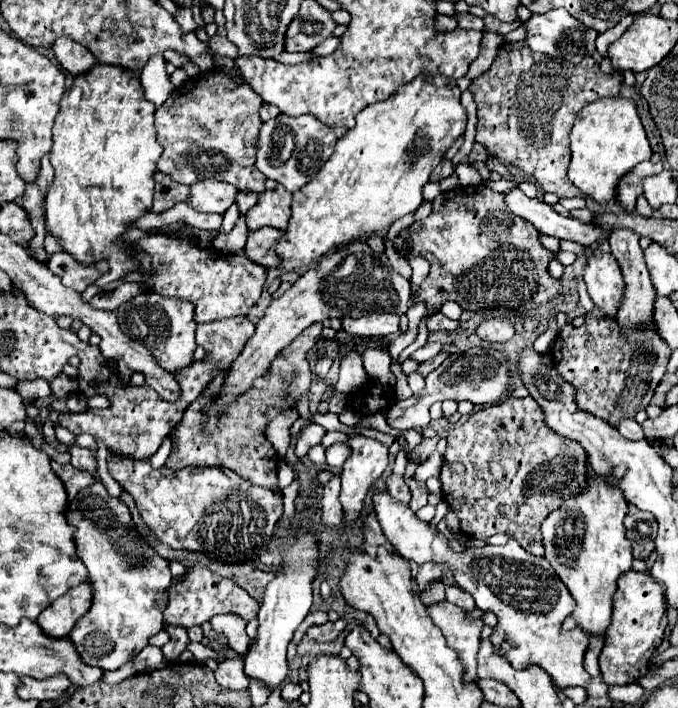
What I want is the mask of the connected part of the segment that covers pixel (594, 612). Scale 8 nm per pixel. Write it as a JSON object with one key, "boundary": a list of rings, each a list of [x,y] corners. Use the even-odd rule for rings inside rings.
{"boundary":[[[594,476],[594,480],[588,480],[586,490],[582,490],[576,498],[566,500],[558,510],[550,512],[546,522],[542,522],[542,536],[544,536],[544,548],[546,548],[544,558],[552,564],[552,568],[556,570],[560,580],[568,586],[574,602],[576,602],[576,608],[564,620],[562,630],[582,628],[582,632],[588,636],[604,636],[606,634],[610,620],[612,620],[612,604],[614,604],[612,596],[618,588],[616,582],[618,582],[620,574],[632,570],[632,562],[634,562],[632,548],[630,548],[630,542],[626,538],[626,528],[624,528],[626,508],[628,508],[628,502],[622,496],[622,492],[618,490],[618,486],[614,482],[608,484],[600,476]]]}

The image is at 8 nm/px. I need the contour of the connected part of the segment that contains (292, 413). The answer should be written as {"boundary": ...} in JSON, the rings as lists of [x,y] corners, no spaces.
{"boundary":[[[290,408],[290,410],[278,414],[278,416],[268,424],[268,428],[266,428],[266,436],[268,436],[268,440],[274,444],[274,448],[276,448],[276,452],[278,452],[280,458],[286,456],[286,450],[288,450],[288,446],[290,446],[290,432],[288,432],[288,430],[290,430],[290,426],[296,422],[296,418],[298,418],[296,408]]]}

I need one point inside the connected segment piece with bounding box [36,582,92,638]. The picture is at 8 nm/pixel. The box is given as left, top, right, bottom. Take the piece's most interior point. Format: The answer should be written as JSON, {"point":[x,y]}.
{"point":[58,620]}

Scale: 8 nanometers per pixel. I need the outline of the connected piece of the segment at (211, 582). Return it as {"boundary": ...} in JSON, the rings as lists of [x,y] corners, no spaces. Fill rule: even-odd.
{"boundary":[[[204,566],[188,568],[180,580],[174,580],[170,584],[168,594],[170,594],[168,606],[164,610],[166,626],[182,626],[182,628],[190,628],[192,624],[202,626],[204,622],[210,622],[212,616],[226,612],[234,612],[244,620],[252,620],[258,616],[260,610],[260,604],[246,590],[236,586],[230,578],[222,578]]]}

